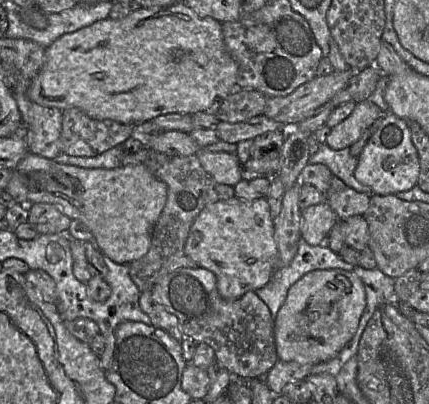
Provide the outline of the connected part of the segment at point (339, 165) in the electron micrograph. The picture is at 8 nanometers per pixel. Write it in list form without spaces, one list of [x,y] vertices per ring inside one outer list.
[[[320,144],[317,152],[309,156],[308,163],[323,164],[329,168],[334,176],[342,180],[350,188],[365,193],[370,197],[373,195],[372,189],[361,184],[354,176],[358,159],[350,154],[350,147],[333,150],[326,144]]]

